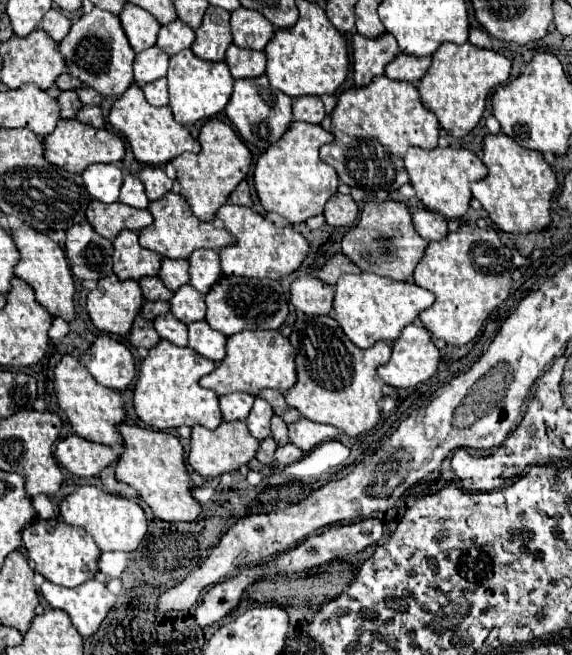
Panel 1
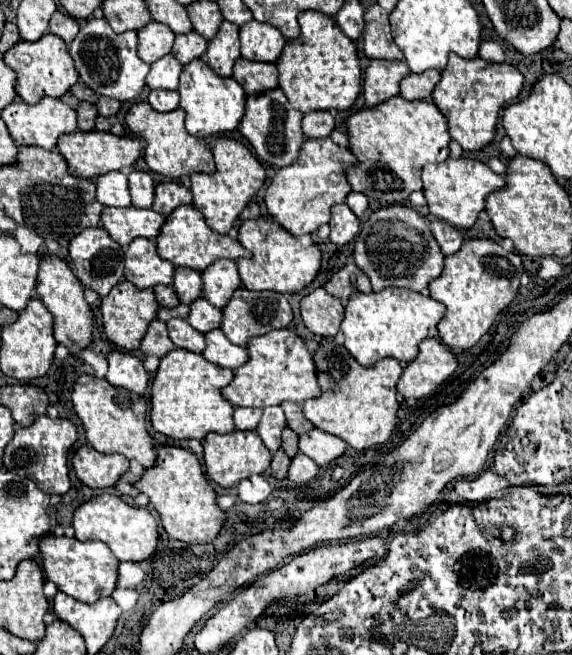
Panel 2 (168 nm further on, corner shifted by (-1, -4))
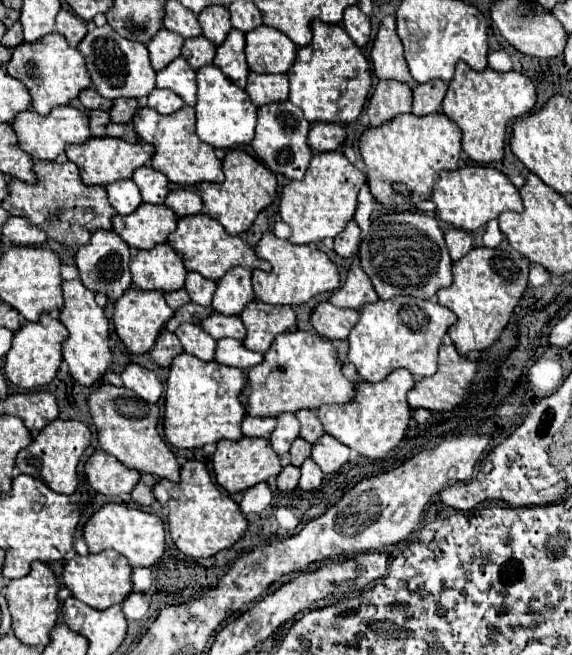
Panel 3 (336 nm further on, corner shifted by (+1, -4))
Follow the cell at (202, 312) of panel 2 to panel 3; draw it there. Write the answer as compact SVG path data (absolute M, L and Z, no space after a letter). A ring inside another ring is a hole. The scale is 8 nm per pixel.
M213 313L209 319L205 319L201 323L201 327L213 339L223 339L223 337L245 339L245 325L239 317L227 317L227 315L221 315L221 313Z

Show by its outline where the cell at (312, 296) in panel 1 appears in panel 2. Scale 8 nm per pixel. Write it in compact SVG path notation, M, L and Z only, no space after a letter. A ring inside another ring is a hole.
M317 287L301 299L301 317L305 327L321 337L333 337L339 331L343 311L343 301L329 295L323 287Z

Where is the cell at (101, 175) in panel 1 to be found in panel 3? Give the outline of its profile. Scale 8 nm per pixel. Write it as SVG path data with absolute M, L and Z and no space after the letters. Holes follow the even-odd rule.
M131 179L115 181L115 183L107 185L105 189L107 189L107 195L109 195L109 203L113 205L113 209L119 215L129 215L143 203L141 193Z

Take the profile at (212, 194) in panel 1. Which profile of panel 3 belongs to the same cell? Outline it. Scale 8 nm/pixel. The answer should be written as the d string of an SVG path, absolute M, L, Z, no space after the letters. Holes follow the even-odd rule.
M229 151L223 159L223 173L225 173L225 183L201 183L201 199L205 205L205 213L213 219L217 219L229 235L239 235L245 233L255 217L267 209L275 199L277 199L277 177L257 159L253 159L245 151Z

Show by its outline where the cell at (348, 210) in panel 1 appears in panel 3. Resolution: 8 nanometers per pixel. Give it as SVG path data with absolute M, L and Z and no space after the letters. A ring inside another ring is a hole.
M349 221L349 225L345 227L345 231L335 237L335 247L333 247L335 253L337 253L339 257L345 257L345 259L357 255L357 253L359 253L359 243L361 243L359 233L361 233L361 231L359 231L357 223L355 223L355 221Z

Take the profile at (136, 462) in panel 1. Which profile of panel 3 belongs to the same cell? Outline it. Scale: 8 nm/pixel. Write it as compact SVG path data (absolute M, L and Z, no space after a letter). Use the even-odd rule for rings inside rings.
M187 461L181 467L179 483L159 481L153 487L153 493L161 507L169 511L167 523L177 549L193 559L213 557L223 549L231 549L249 529L245 515L239 511L239 505L211 481L207 467L199 461Z

